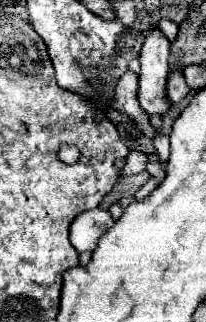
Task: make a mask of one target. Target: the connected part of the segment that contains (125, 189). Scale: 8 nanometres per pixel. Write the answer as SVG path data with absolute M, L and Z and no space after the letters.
M140 172L136 176L124 176L122 180L116 182L116 186L112 188L112 192L104 198L102 208L108 210L114 202L122 200L124 196L134 196L140 190L140 186L144 186L148 180L150 180L150 174L148 172Z

